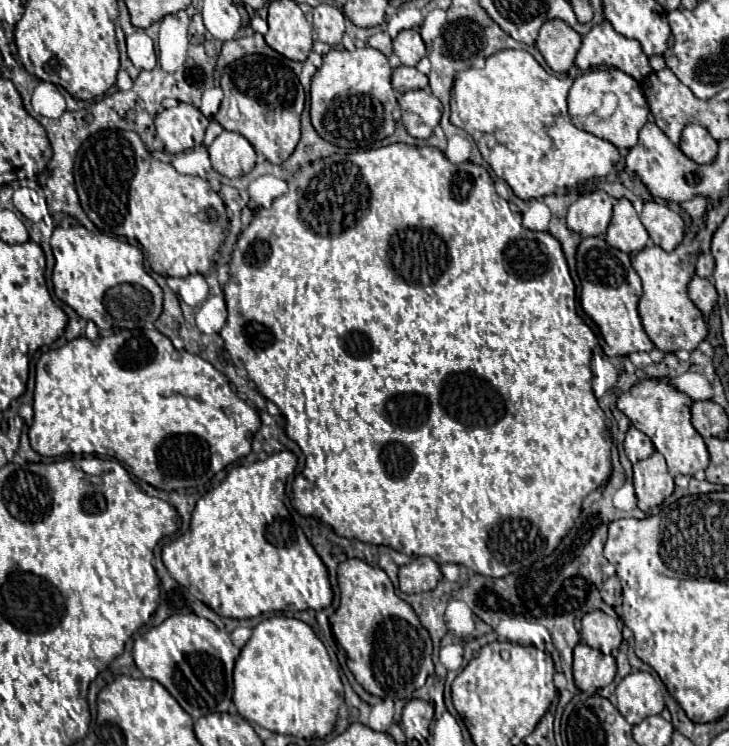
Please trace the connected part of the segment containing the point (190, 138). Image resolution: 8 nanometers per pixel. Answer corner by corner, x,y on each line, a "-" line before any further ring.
178,103
172,109
164,109
156,117
156,133
164,141
164,149
168,153
182,153
184,149
192,149
192,147
202,145
206,125
208,125
208,119
194,105
186,105
186,103

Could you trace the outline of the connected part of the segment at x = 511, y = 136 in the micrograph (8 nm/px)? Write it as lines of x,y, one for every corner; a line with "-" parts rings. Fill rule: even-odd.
506,49
486,59
482,69
466,69
454,77
451,89
450,123
470,133
492,171
504,179
522,201
552,195
556,189
572,187
586,179
606,177
618,163
620,153
610,143
572,125
566,97
572,87
570,77
556,77
540,67
528,51

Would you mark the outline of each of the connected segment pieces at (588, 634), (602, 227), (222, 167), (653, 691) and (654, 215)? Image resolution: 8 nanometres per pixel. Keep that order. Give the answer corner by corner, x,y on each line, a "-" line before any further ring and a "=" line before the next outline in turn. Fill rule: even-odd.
592,611
582,617
582,639
592,649
610,655
622,643
622,631
618,619
606,615
604,611
=
594,191
578,197
568,209
570,231
582,237
602,237
612,217
614,199
604,191
=
222,131
208,147
208,153
214,171
228,179
248,175
256,163
254,147
246,137
232,131
=
632,671
616,687
618,711
630,725
640,723
650,715
658,715
664,709
664,693
652,673
=
656,201
644,203
640,221
644,223
654,245
662,247
664,251
674,251
674,247
678,247
678,243
684,237
682,217
664,203
656,203

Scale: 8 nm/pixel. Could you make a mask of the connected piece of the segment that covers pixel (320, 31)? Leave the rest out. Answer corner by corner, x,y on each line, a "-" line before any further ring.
332,5
314,7
314,31
322,43
338,45
344,35
344,15

